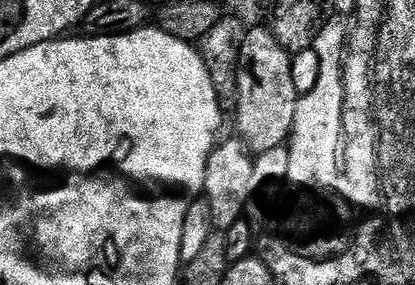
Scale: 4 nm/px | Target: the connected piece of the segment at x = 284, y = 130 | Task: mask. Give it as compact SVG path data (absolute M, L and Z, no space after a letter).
M253 26L246 31L237 71L239 90L237 91L235 119L237 119L237 128L241 131L238 132L240 139L245 141L245 147L249 149L250 153L256 154L282 147L293 135L299 95L295 83L292 82L292 60L290 52L273 37L273 33L268 27Z

